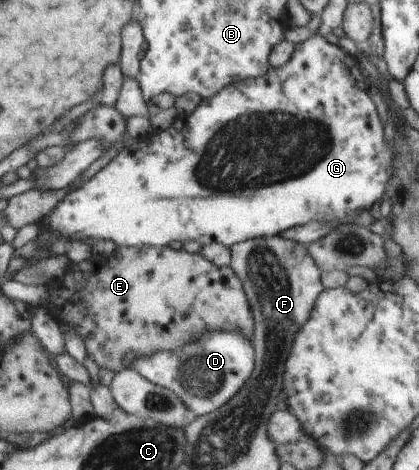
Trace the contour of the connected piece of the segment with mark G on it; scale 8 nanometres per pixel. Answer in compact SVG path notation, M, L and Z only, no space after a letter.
M313 34L303 42L296 44L293 57L283 67L272 67L269 75L259 79L247 79L243 83L232 83L211 99L202 99L199 105L185 118L177 118L176 122L165 131L157 131L149 138L132 141L123 146L122 151L104 169L101 169L91 180L80 188L70 192L57 208L48 216L45 231L38 235L37 245L41 251L54 246L57 253L62 253L59 246L63 239L67 243L83 242L83 239L101 239L115 241L118 248L122 246L167 247L173 241L197 241L201 246L219 243L231 248L239 243L258 238L269 238L308 222L343 222L355 218L358 214L371 208L385 193L385 185L391 179L393 159L397 155L397 147L383 139L383 125L377 114L373 101L367 96L369 83L361 75L354 56L343 52L335 44L327 43L321 35Z

